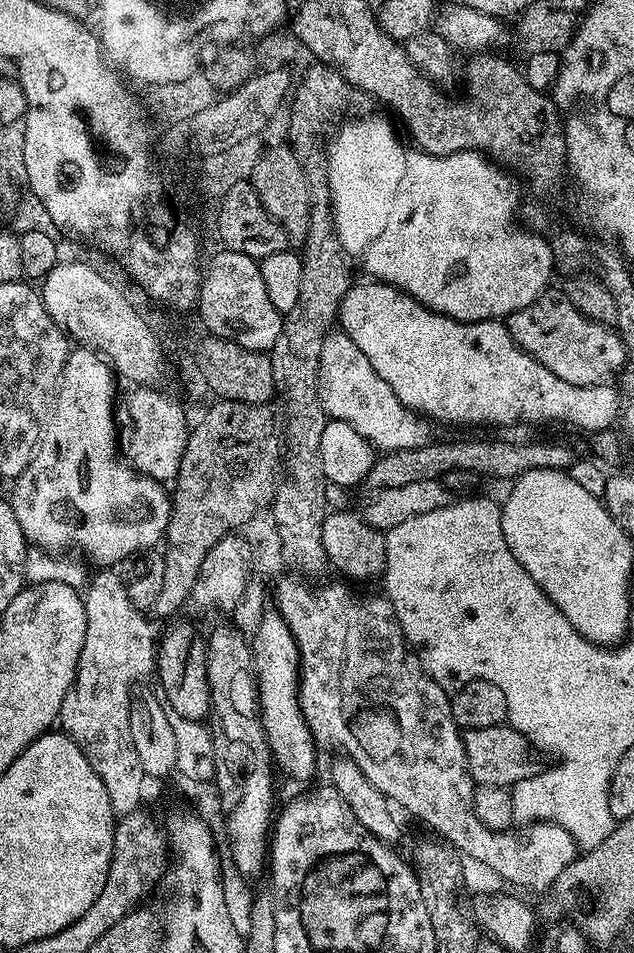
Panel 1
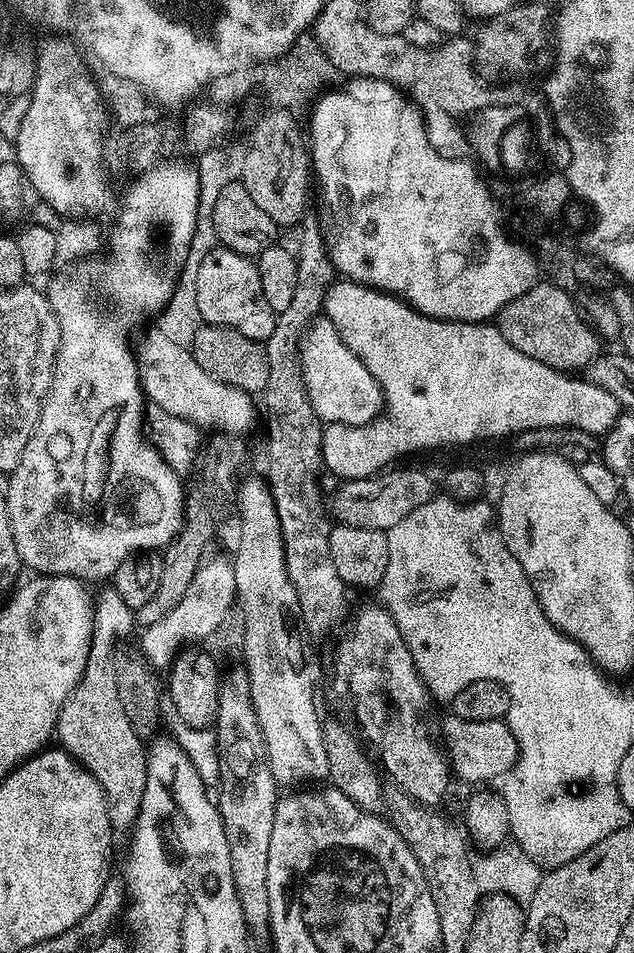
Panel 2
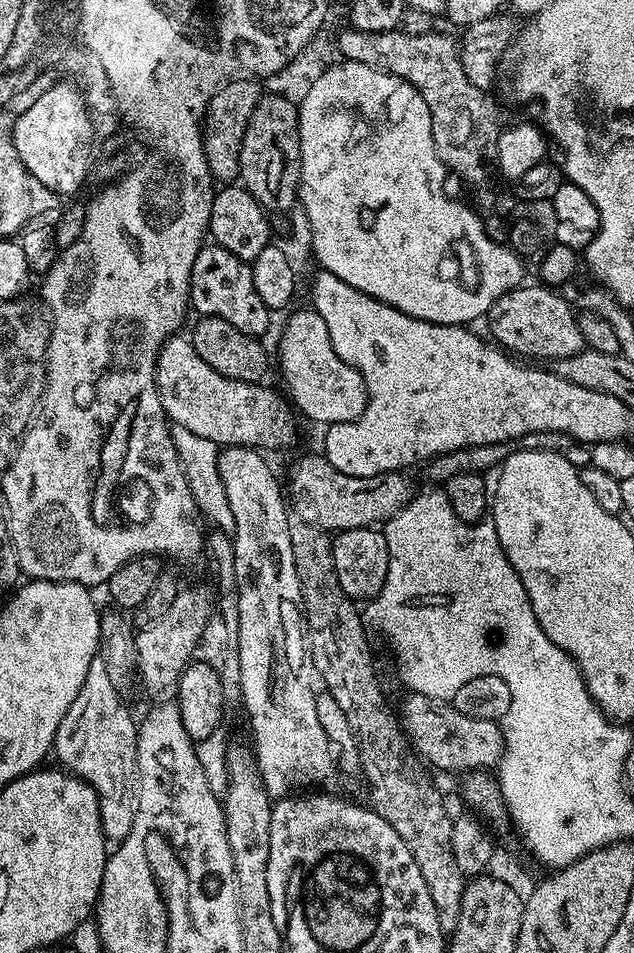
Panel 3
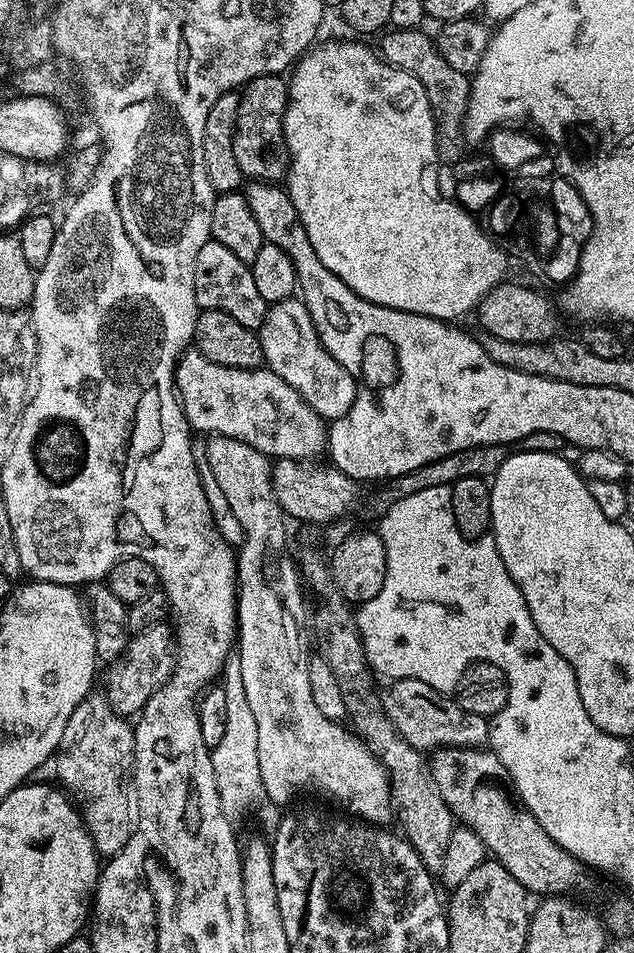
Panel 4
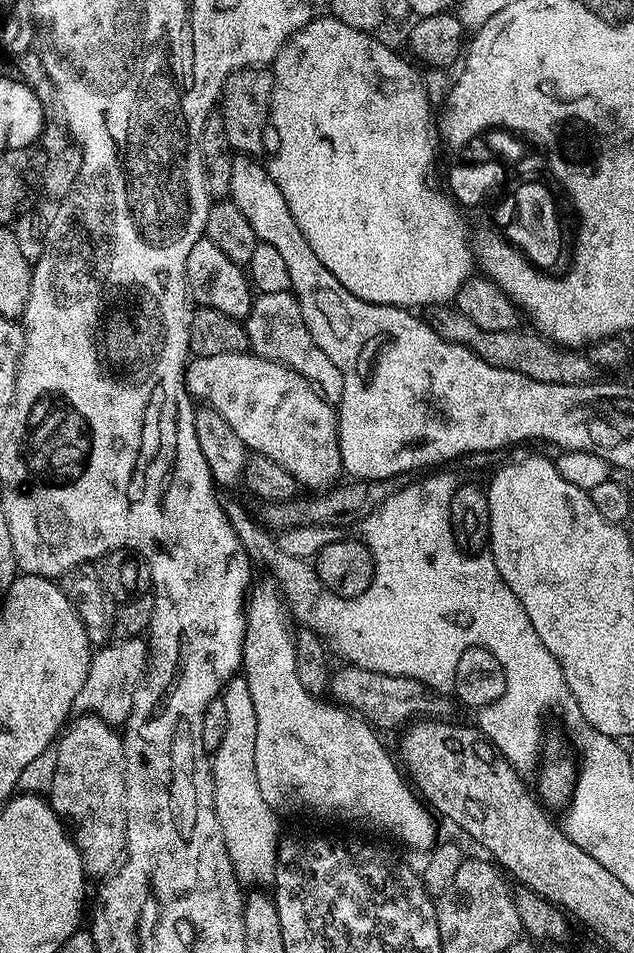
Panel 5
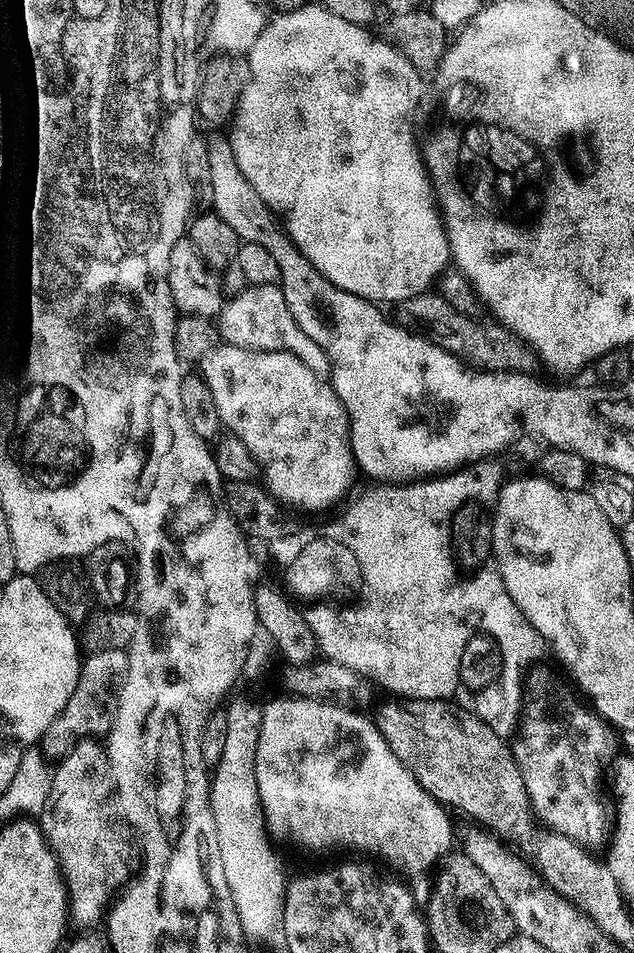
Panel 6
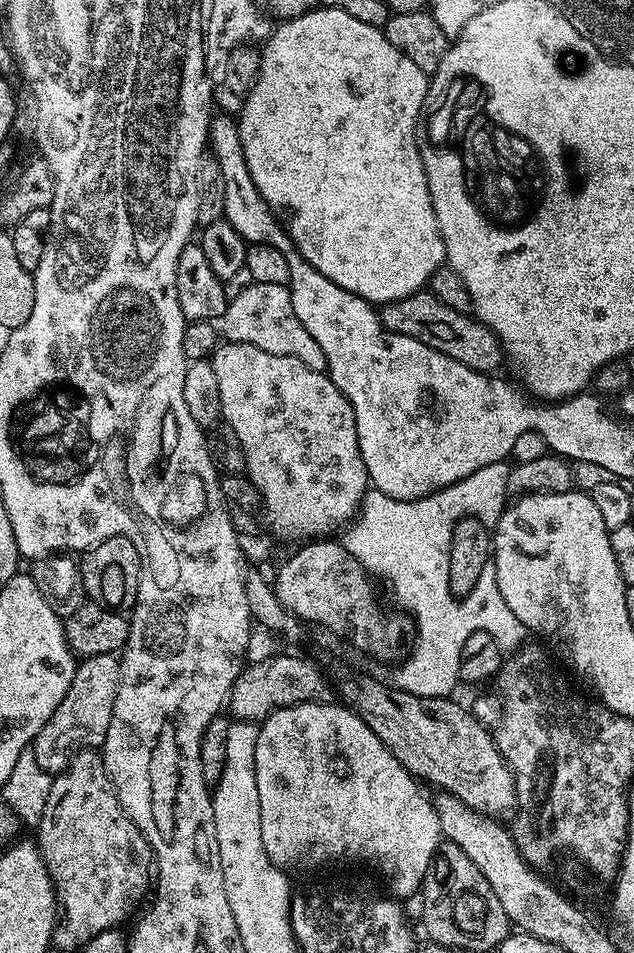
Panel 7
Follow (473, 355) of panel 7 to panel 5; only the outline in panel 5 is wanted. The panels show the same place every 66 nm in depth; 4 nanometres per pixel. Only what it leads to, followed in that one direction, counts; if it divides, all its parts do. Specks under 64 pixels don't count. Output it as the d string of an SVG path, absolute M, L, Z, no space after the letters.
M455 306L429 308L426 319L428 325L446 342L466 346L478 358L482 358L482 362L490 362L490 366L498 366L502 370L514 370L514 374L526 374L526 378L534 378L534 382L590 384L597 379L598 369L590 362L587 354L575 348L561 348L535 331L482 330L482 326L474 326L474 322L470 322L470 318L466 318L466 314L459 312Z

